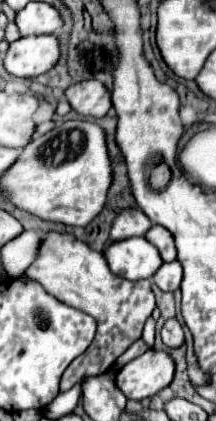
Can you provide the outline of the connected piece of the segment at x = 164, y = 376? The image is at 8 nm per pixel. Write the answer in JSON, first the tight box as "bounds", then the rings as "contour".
{"bounds":[116,350,176,400],"contour":[[[148,350],[118,372],[116,384],[130,400],[144,400],[170,386],[174,372],[176,366],[168,352]]]}

